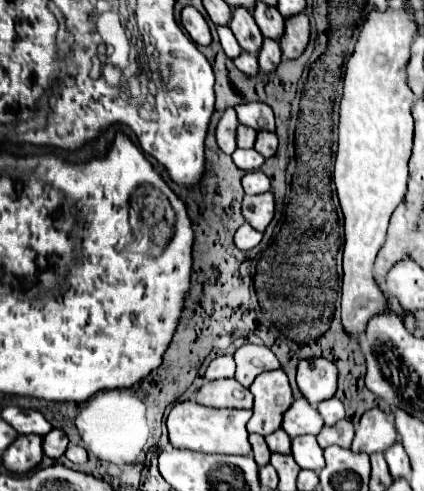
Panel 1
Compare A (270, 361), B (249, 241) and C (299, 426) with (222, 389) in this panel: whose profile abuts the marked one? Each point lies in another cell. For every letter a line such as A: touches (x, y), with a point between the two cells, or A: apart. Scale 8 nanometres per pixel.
A: touches (241, 383)
B: apart
C: apart

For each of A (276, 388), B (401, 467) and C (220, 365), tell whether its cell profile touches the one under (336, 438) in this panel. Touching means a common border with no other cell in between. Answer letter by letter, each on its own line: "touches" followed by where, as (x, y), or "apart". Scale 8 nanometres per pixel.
A: apart
B: apart
C: apart

